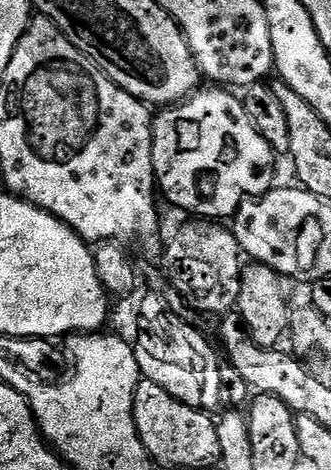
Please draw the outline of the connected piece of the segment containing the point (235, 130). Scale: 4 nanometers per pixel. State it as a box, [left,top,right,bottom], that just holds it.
[152,87,276,219]

